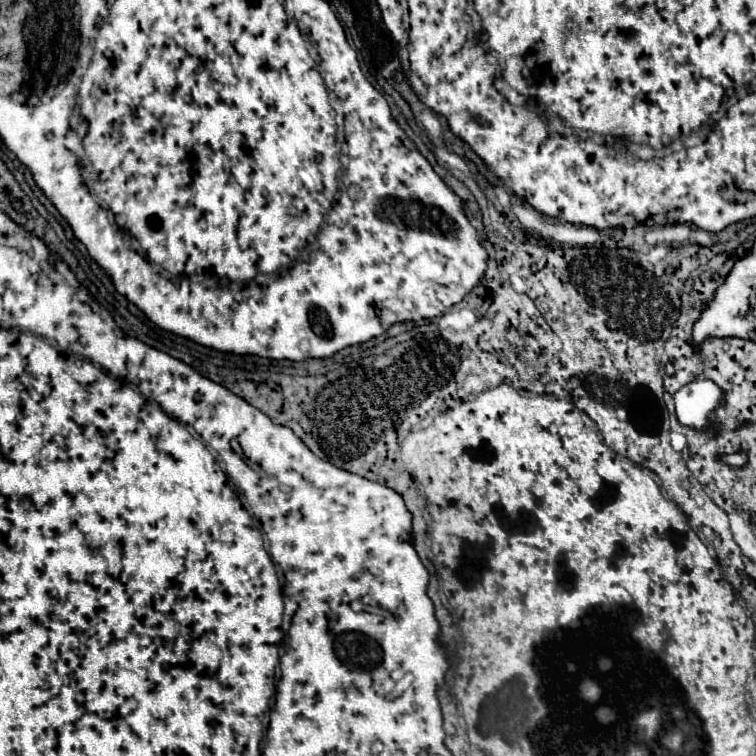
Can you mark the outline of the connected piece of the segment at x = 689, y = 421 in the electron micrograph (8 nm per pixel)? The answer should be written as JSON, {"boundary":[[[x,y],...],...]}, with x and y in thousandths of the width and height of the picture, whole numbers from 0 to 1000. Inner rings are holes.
{"boundary":[[[935,500],[917,503],[890,521],[893,548],[898,561],[933,569],[943,558],[943,548],[959,534],[959,519]]]}

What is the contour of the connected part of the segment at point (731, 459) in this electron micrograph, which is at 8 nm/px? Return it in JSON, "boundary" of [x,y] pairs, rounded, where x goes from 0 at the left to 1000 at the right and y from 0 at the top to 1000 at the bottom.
{"boundary":[[[983,595],[978,598],[970,598],[970,601],[956,601],[954,608],[962,614],[962,616],[970,616],[970,619],[985,619],[988,616],[988,601]]]}

